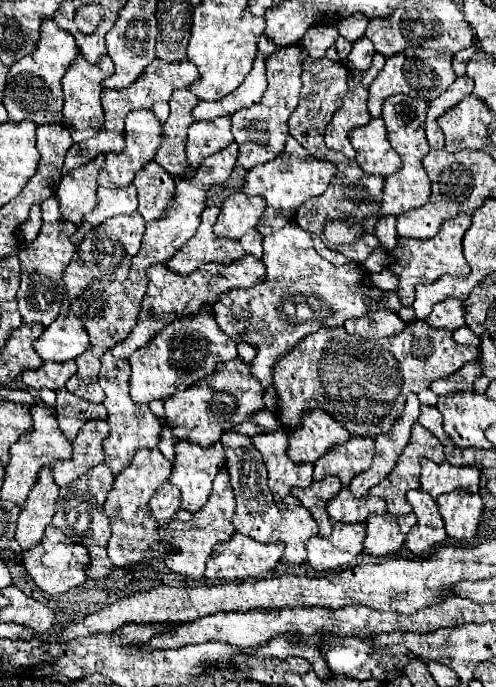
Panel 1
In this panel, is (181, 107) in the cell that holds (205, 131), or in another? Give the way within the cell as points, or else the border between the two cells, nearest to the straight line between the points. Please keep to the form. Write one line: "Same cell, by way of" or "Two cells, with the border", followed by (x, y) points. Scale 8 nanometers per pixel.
Two cells, with the border (183, 179), (184, 174), (186, 174), (190, 167), (190, 163), (188, 162), (186, 152), (186, 144), (188, 139), (187, 131), (188, 128), (195, 122)

